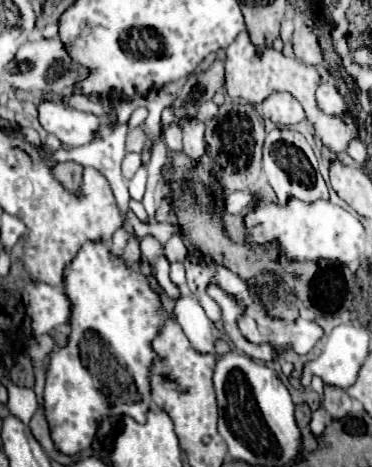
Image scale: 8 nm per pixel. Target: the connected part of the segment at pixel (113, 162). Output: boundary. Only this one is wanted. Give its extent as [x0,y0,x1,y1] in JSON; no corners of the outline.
[42,124,129,214]

